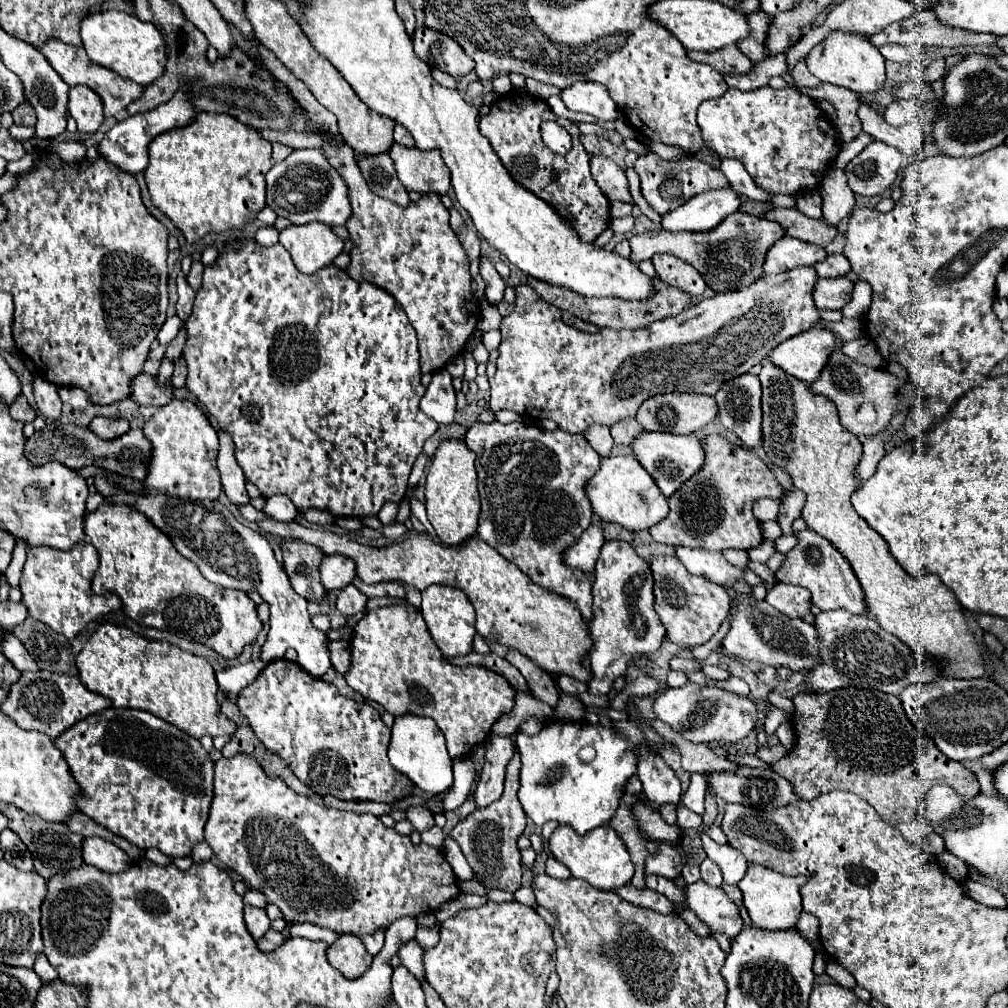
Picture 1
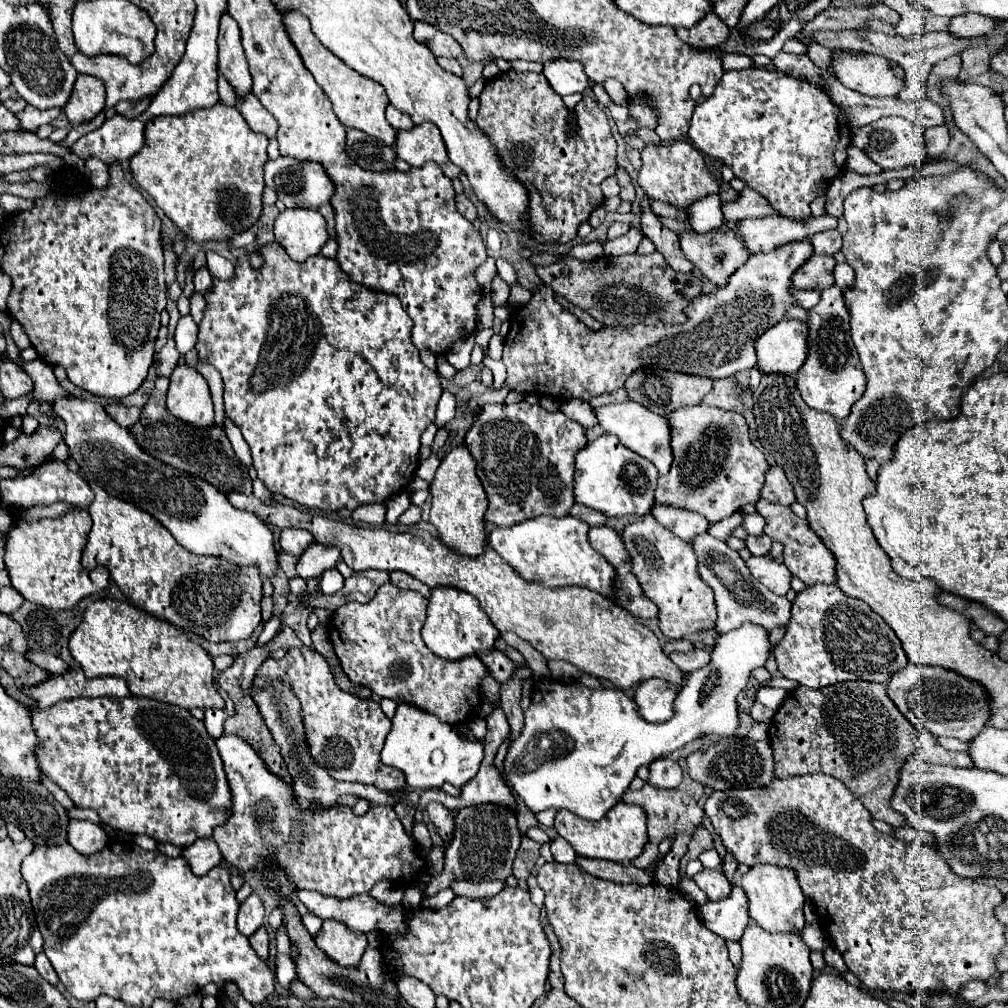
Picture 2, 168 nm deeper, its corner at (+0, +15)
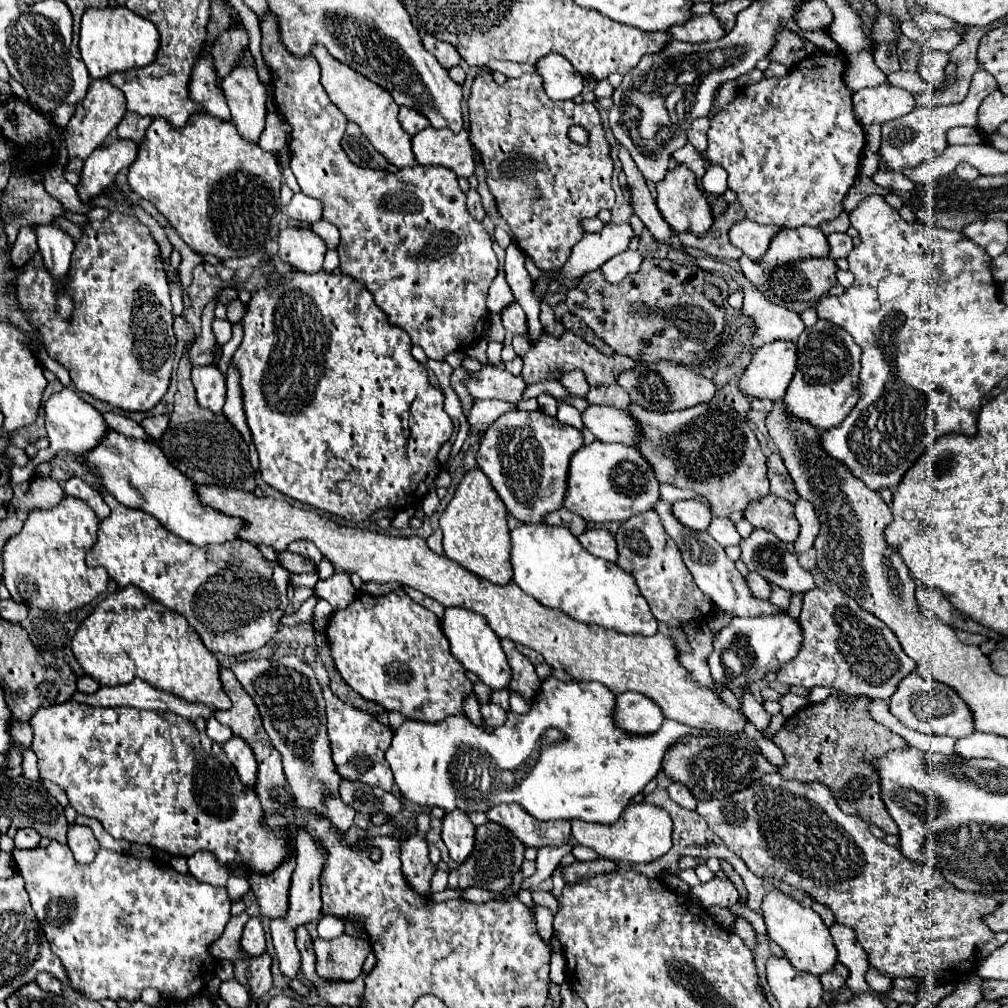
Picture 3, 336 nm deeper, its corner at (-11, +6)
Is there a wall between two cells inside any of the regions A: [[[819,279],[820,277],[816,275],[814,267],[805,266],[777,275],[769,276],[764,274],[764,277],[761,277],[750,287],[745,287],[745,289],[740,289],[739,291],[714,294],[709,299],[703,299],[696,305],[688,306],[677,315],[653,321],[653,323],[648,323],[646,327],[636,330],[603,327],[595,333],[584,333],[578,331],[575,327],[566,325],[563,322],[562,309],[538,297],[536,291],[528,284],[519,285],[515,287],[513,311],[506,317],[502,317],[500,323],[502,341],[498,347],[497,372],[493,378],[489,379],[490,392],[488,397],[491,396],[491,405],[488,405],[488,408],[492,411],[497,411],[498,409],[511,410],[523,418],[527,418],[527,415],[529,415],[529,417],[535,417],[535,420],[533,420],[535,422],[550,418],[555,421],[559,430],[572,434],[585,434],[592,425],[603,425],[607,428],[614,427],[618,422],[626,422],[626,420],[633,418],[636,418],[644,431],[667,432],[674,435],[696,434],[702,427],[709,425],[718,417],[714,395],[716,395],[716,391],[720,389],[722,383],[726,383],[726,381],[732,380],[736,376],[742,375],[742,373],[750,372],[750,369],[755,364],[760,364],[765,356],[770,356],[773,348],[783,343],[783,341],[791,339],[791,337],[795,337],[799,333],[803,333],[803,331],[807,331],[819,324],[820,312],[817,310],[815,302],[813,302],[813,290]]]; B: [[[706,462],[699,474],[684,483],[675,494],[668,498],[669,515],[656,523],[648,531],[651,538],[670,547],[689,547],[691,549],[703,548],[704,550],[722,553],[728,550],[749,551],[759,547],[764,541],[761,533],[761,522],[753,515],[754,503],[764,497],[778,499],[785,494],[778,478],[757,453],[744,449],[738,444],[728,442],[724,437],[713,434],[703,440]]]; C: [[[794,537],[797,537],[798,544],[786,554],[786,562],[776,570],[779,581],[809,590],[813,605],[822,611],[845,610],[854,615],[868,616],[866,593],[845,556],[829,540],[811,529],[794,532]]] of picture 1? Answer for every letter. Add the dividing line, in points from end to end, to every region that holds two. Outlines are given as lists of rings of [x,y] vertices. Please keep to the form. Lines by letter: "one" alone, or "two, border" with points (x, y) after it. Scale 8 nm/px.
A: two, border (713, 396), (711, 394), (679, 391), (655, 394), (636, 410), (636, 417)
B: one
C: one

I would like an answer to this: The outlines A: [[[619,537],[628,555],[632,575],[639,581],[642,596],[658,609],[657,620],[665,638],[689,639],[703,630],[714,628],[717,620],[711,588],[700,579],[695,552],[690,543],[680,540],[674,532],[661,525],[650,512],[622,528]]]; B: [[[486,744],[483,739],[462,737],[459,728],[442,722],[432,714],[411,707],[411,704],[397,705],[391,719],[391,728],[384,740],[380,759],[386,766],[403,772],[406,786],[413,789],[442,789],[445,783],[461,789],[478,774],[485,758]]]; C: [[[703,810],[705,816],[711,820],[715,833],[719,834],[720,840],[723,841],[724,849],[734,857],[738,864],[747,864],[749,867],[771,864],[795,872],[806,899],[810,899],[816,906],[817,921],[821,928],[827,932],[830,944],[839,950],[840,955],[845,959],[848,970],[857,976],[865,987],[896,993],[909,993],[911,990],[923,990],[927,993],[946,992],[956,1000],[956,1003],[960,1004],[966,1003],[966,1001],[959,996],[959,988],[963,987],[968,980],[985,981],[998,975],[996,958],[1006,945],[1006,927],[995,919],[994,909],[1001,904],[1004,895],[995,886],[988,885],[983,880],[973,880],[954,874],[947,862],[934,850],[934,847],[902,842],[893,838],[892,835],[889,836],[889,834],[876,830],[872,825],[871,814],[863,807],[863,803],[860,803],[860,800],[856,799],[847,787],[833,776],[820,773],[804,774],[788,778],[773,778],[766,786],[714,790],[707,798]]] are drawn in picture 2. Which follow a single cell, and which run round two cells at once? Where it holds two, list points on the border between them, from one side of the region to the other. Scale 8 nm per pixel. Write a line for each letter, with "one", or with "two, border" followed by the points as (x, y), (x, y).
A: one
B: one
C: one

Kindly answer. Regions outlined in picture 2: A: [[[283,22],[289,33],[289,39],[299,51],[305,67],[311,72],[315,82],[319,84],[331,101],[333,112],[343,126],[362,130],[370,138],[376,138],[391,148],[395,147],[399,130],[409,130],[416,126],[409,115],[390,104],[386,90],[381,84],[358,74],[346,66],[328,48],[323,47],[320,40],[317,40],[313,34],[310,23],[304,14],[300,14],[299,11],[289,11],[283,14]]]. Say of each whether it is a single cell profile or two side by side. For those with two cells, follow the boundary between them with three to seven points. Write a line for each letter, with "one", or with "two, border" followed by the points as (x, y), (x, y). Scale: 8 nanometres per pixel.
A: two, border (389, 102), (384, 112), (385, 119), (397, 131)

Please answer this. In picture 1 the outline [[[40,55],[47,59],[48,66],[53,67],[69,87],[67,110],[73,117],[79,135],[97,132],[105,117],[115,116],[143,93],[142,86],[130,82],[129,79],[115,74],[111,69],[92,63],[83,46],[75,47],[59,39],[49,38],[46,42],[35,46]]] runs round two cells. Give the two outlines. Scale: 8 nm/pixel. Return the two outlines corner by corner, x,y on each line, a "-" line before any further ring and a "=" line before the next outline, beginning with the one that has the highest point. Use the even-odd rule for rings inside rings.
49,38
46,42
35,46
35,49
39,51
40,55
43,55
44,59
47,59
48,66
53,67
54,71
59,73
60,79
63,79
63,82
67,83
69,88
77,85
87,85
95,91
103,100
104,118
115,116
121,109
125,109
130,103
139,99
139,96
143,93
144,87
130,82
129,79
121,77
119,74
115,74
107,67
92,63
83,46
75,47
59,39
=
87,85
69,88
67,110
77,125
79,135
97,132
104,121
103,100

